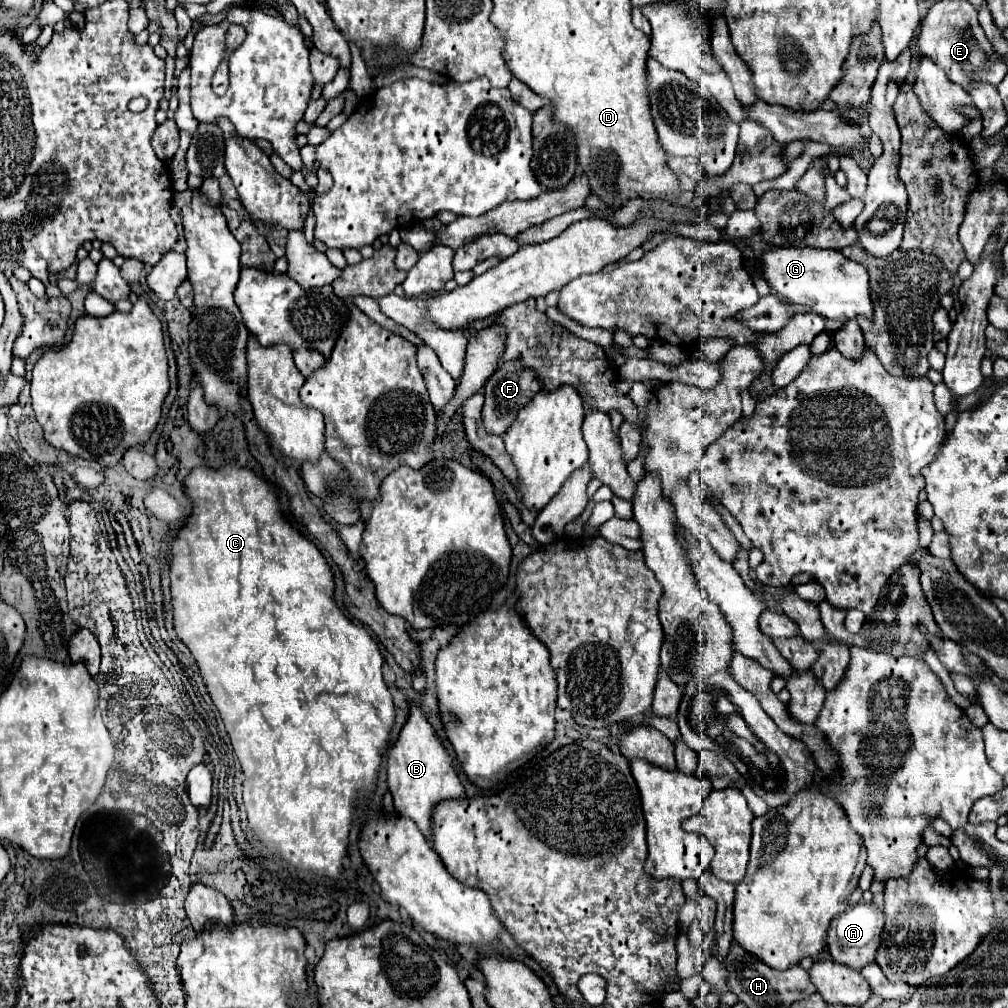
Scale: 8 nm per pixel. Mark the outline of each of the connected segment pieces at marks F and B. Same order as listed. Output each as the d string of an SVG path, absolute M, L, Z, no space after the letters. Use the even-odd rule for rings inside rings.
M510 360L510 362L504 362L502 366L498 366L496 372L484 384L486 402L484 402L484 410L482 410L482 420L484 420L486 432L502 436L506 432L506 428L512 424L512 420L516 418L518 410L522 410L540 390L542 390L542 382L536 378L534 370L522 366L520 360Z
M408 702L408 706L410 706L408 720L400 730L398 740L388 748L388 788L394 796L396 812L400 816L412 818L422 830L422 834L430 840L432 808L440 800L464 796L464 786L458 778L454 758L438 740L436 730L426 720L422 708L418 708L418 704L414 702Z

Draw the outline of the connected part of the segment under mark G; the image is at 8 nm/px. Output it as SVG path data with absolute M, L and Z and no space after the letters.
M774 248L760 256L754 264L756 272L768 282L784 302L804 306L828 320L856 320L856 316L872 318L872 302L866 268L848 260L838 250L822 248Z

